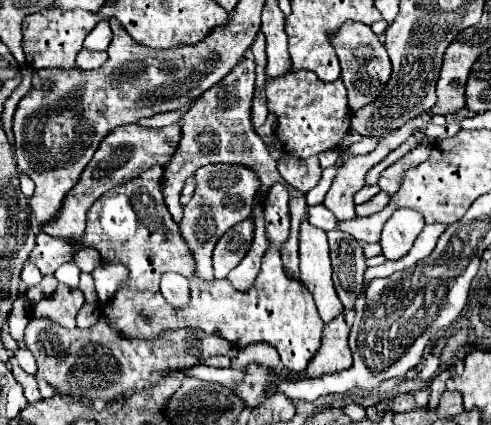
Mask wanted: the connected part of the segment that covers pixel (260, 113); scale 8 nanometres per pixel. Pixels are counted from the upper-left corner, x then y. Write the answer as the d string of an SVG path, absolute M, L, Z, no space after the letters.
M257 65L257 83L255 83L255 95L253 95L253 103L251 103L251 121L253 127L261 127L269 115L267 111L267 99L265 99L265 67L267 65Z

